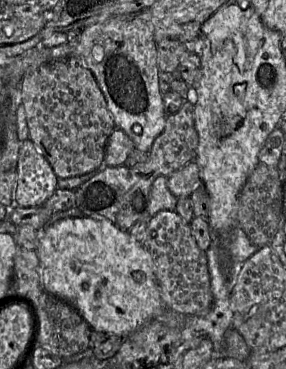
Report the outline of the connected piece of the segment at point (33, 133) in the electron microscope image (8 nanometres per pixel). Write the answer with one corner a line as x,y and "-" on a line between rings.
58,59
27,73
21,83
21,98
29,139
49,162
58,178
80,176
104,167
106,143
115,125
93,74
78,59

